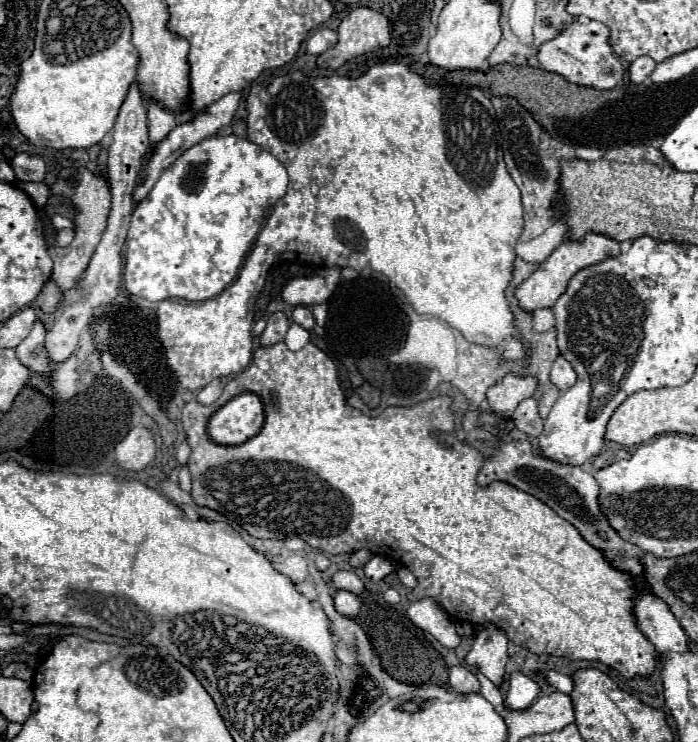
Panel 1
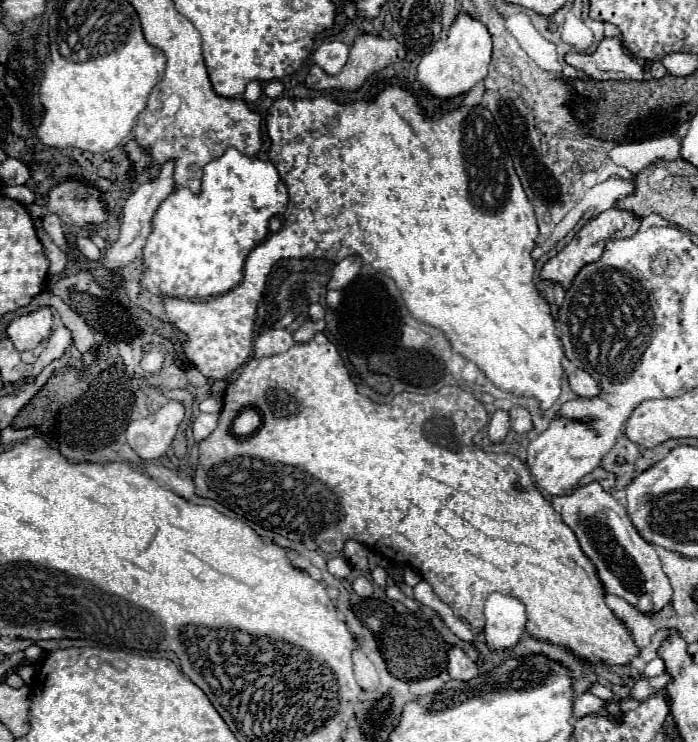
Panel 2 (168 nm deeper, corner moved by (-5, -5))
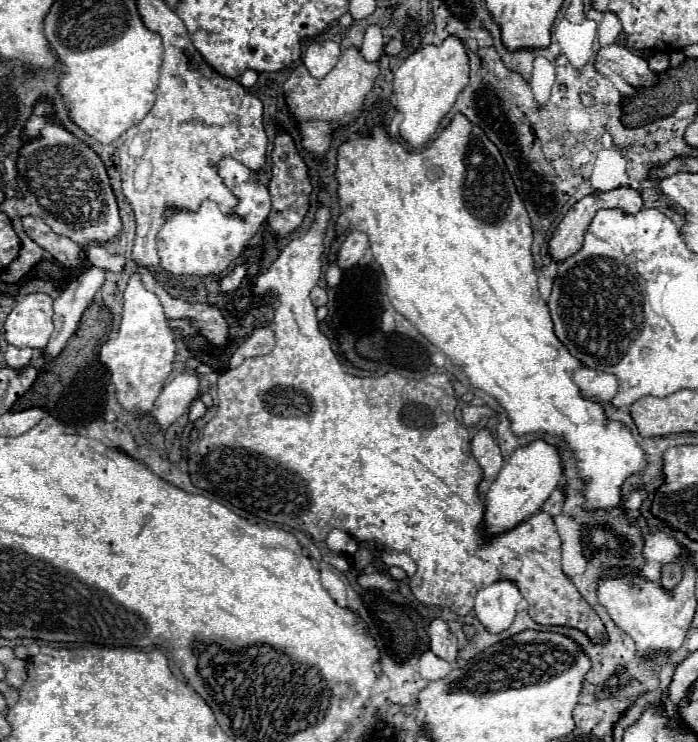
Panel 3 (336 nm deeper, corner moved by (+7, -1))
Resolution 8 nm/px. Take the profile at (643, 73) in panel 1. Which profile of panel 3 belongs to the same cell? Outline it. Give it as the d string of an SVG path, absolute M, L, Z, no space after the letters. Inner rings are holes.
M656 53L650 57L650 69L656 71L656 73L664 73L668 67L670 67L670 61L668 61L668 55L666 53Z

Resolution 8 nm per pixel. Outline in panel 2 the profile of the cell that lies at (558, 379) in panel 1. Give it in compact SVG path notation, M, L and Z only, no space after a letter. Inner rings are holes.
M576 369L572 375L568 375L570 389L580 397L594 397L598 395L598 383L582 369Z

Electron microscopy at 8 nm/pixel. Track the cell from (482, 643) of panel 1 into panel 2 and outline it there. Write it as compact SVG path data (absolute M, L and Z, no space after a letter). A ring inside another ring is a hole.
M492 593L486 599L484 615L486 615L484 637L488 649L500 651L514 647L520 641L526 623L526 611L516 597Z

